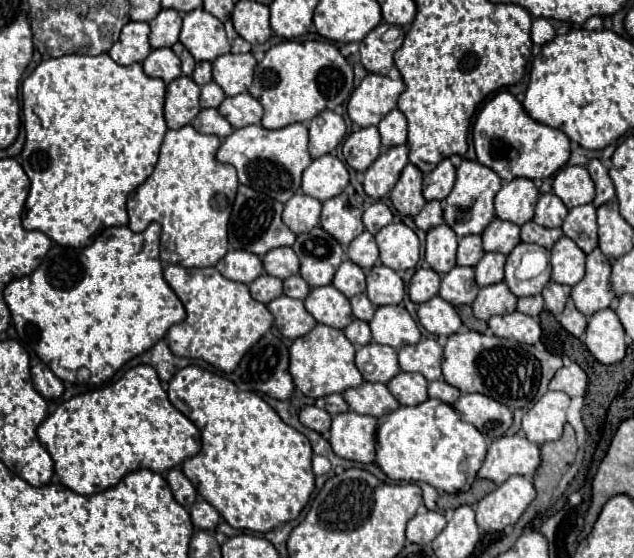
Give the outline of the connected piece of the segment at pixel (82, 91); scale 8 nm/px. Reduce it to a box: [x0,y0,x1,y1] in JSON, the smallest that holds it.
[21,54,167,248]

